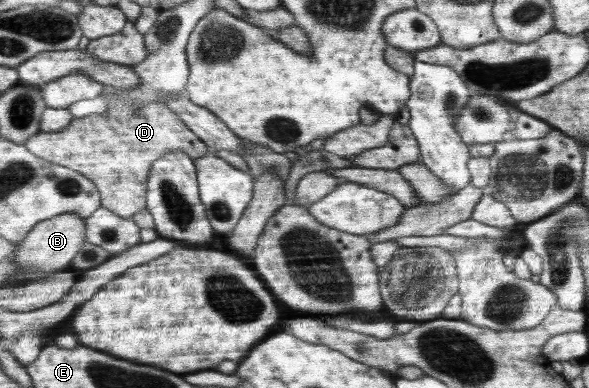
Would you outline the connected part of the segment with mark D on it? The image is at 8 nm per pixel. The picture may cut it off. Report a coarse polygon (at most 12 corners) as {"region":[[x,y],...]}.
{"region":[[107,94],[74,118],[24,147],[87,176],[105,209],[148,209],[165,153],[205,146],[164,104]]}

